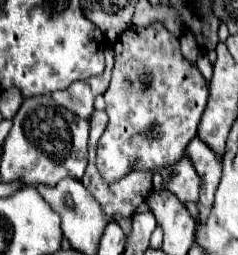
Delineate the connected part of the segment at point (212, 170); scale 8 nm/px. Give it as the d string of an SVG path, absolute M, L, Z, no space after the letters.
M196 137L192 141L192 145L188 145L188 155L190 155L192 163L196 165L196 171L202 177L200 205L204 205L206 209L212 209L212 205L214 205L214 193L216 193L220 177L222 177L220 157L200 137Z

